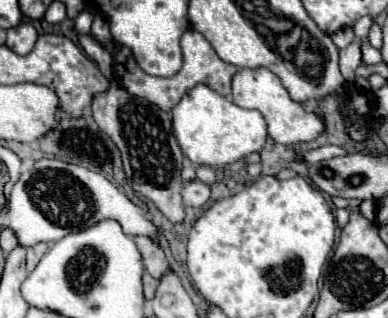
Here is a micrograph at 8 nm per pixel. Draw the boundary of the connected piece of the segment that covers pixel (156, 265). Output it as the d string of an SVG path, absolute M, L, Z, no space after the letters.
M136 236L134 242L138 244L138 248L142 252L144 268L148 270L148 274L152 274L156 280L160 280L162 276L166 276L168 272L172 272L172 264L170 264L170 260L166 258L164 250L158 244L154 244L146 236Z

